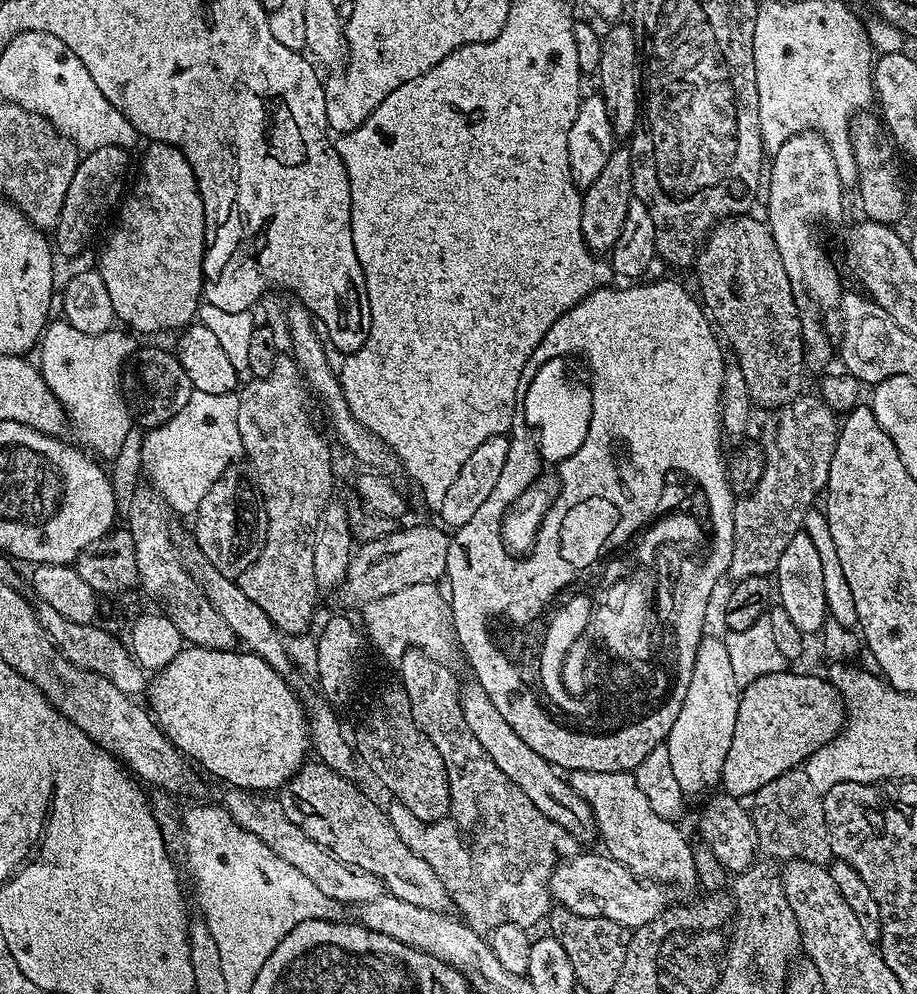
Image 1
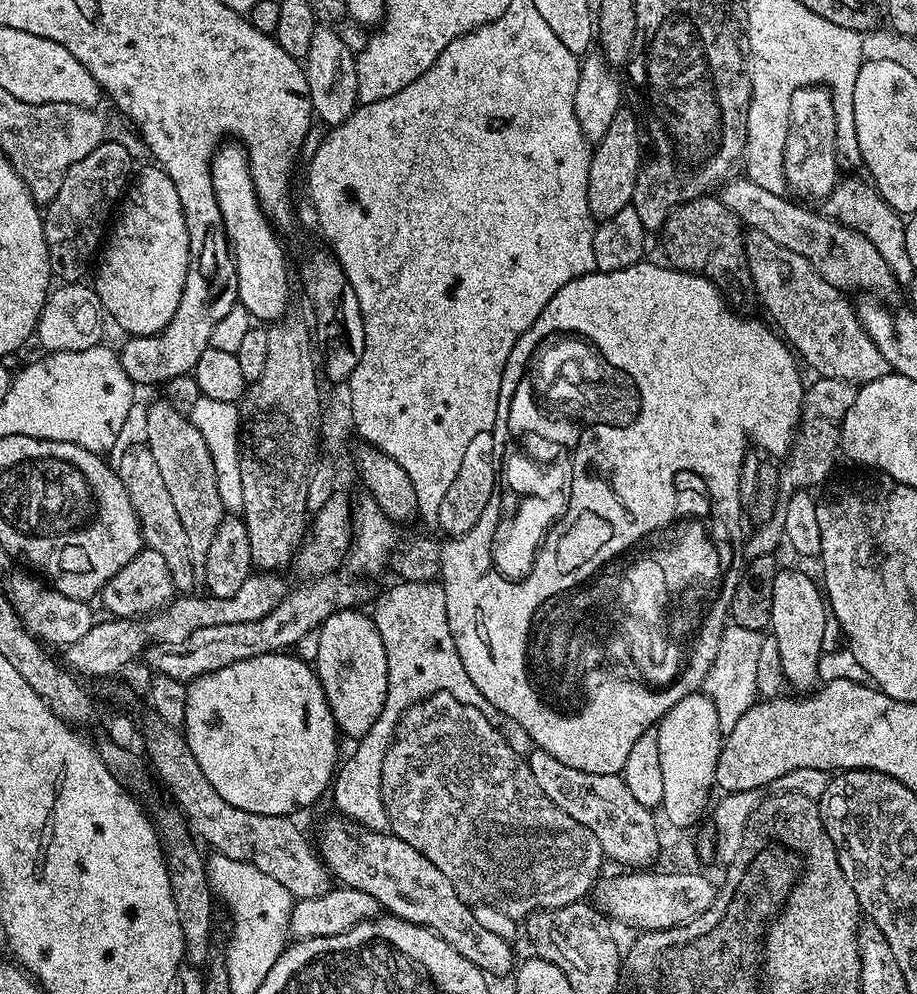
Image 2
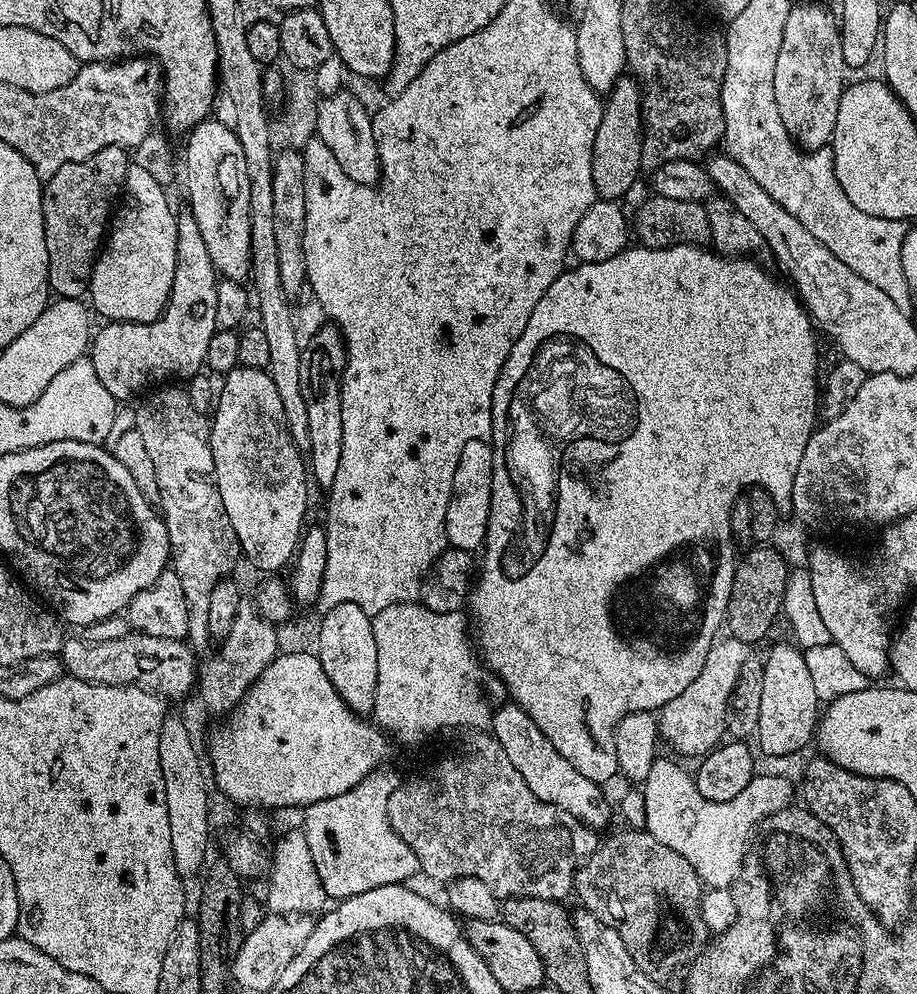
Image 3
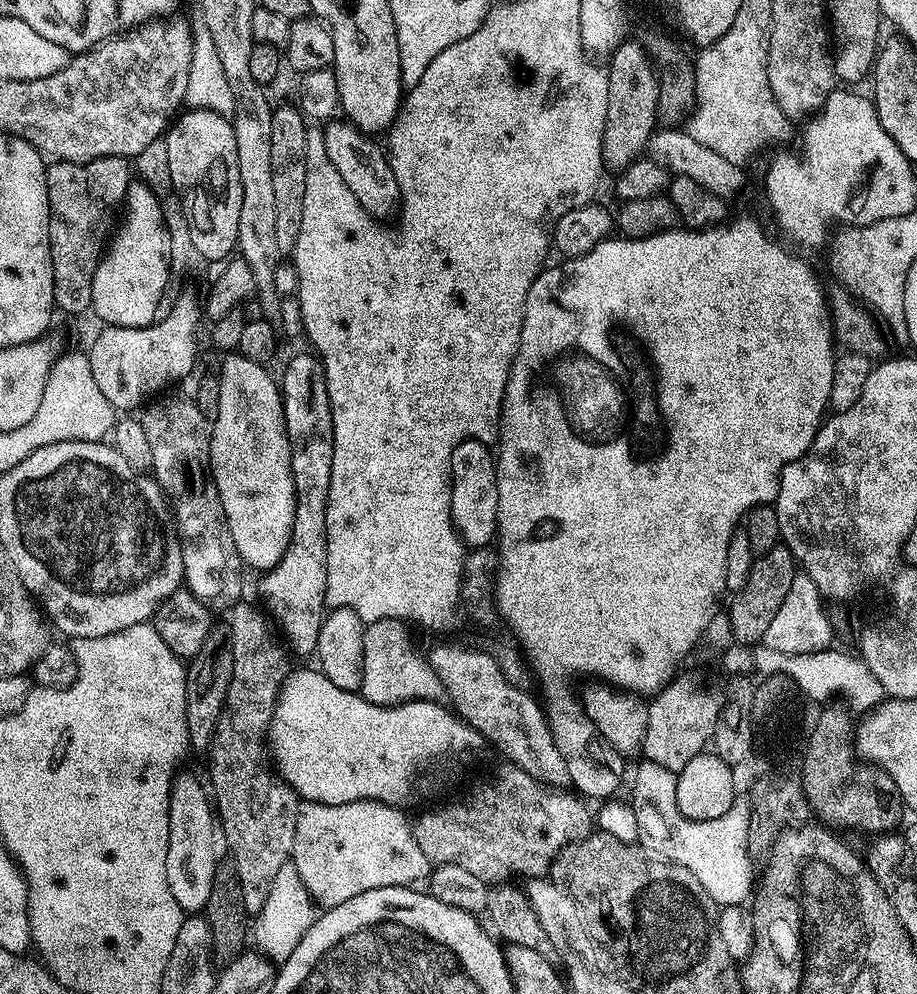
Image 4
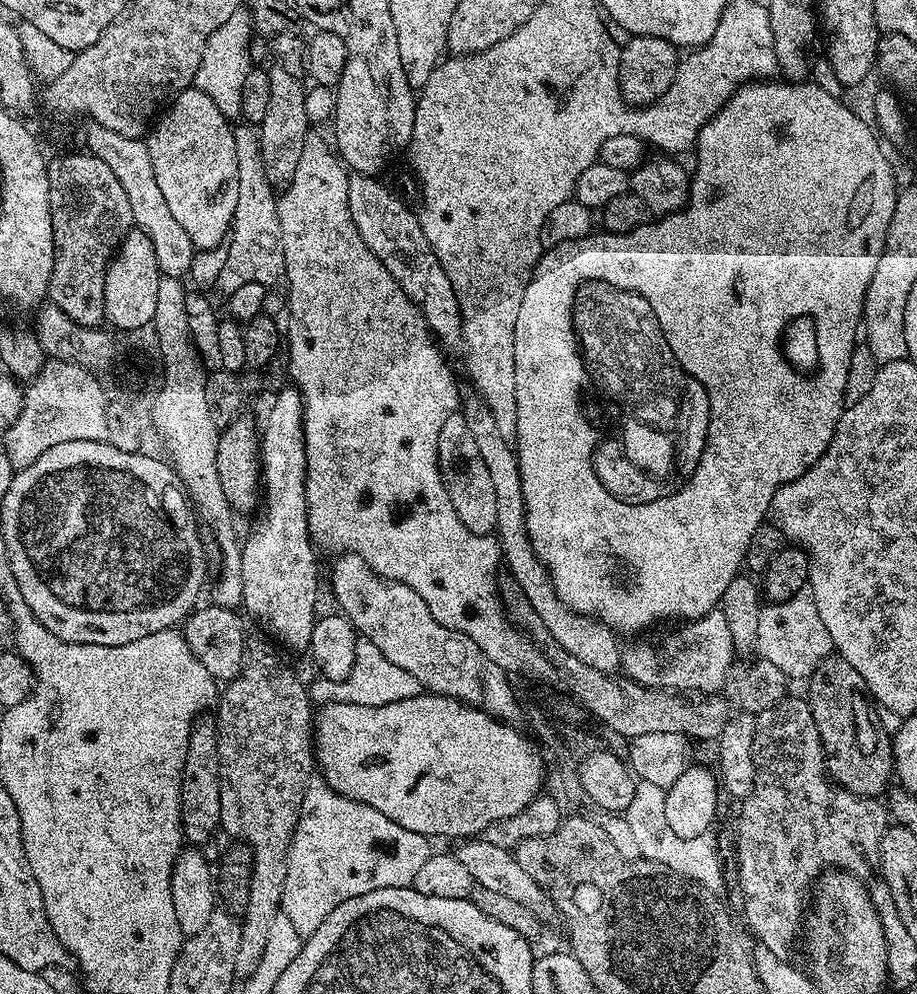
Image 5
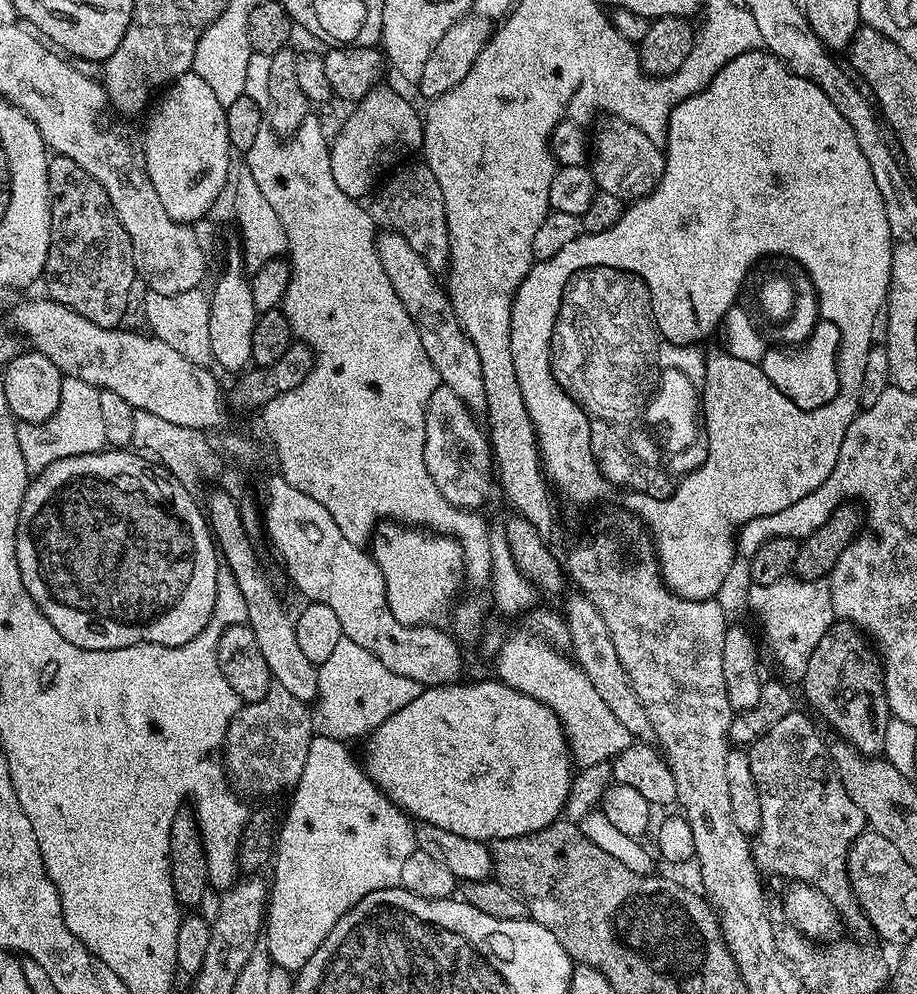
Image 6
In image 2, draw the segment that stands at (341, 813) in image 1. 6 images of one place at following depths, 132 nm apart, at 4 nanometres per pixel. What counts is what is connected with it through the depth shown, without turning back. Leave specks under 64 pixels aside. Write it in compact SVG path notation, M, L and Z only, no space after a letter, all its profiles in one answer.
M339 814L324 824L324 833L320 836L318 856L326 865L333 877L336 876L341 885L354 890L365 891L366 894L380 903L385 913L397 916L399 920L408 920L411 924L420 924L434 934L438 934L466 962L474 962L478 970L495 978L503 972L511 973L513 945L507 940L498 938L491 930L485 930L474 918L472 908L467 900L463 900L454 890L450 878L434 866L414 846L402 842L402 838L393 836L391 831L375 832L373 828L349 820Z

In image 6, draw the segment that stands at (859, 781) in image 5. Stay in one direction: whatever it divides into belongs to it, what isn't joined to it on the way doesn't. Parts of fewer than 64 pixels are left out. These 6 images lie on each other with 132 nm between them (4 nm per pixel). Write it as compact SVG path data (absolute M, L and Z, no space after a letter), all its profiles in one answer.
M847 622L832 623L830 630L822 634L822 642L814 646L814 654L810 654L810 666L806 666L802 687L809 706L840 735L837 737L843 743L852 744L863 756L876 758L883 753L886 726L890 719L884 689L884 666L877 649L873 647L865 633Z

